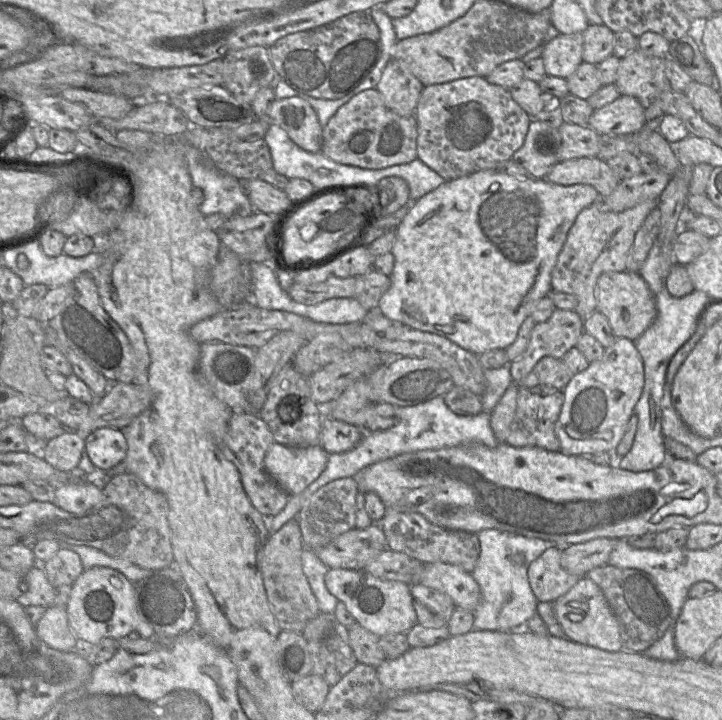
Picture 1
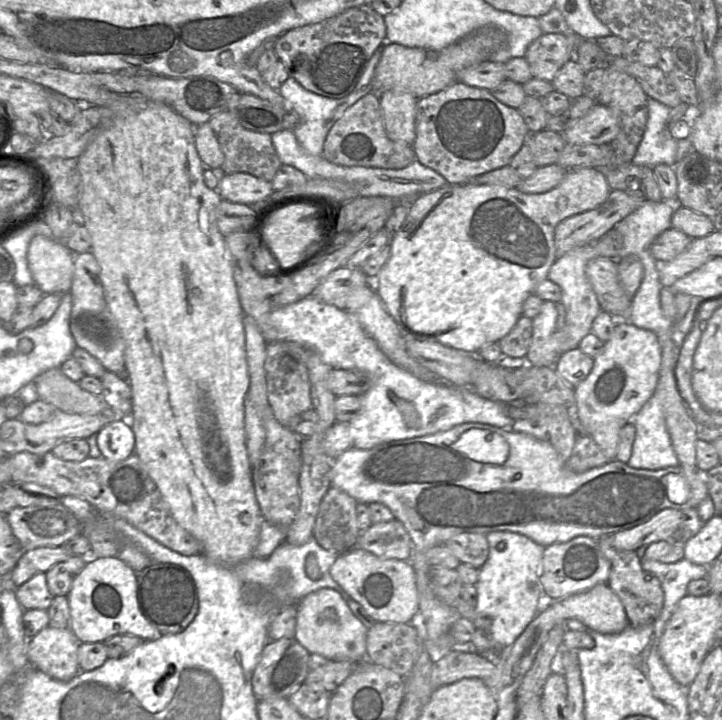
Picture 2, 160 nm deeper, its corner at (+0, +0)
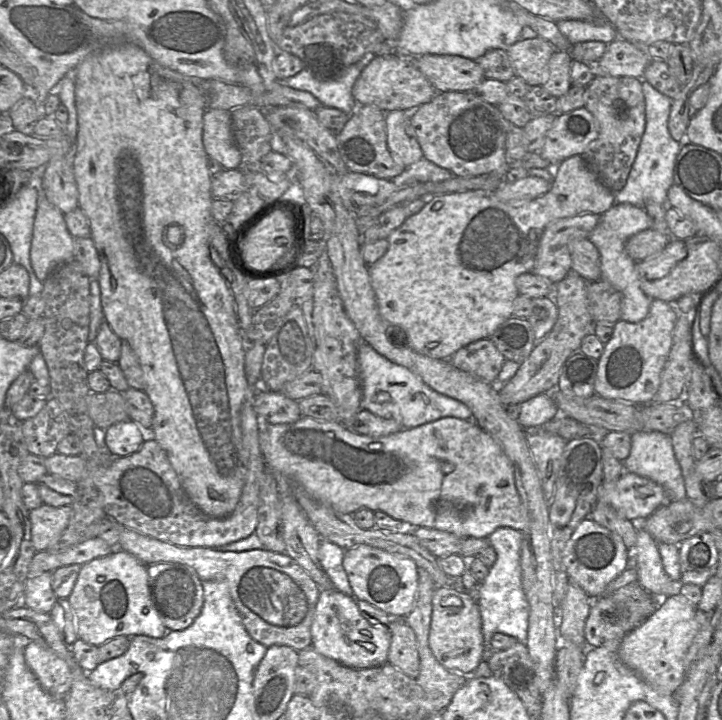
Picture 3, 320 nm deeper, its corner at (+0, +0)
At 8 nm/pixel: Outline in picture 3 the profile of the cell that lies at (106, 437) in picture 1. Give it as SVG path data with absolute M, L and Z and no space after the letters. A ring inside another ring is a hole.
M130 419L115 423L105 431L107 449L115 457L133 454L146 439L147 433Z

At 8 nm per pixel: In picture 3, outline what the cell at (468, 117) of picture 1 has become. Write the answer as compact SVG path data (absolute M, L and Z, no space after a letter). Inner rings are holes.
M472 92L437 93L430 101L409 112L409 120L422 149L423 157L449 170L455 176L473 177L489 174L508 162L505 143L507 133L513 124L503 117L497 106L482 100Z

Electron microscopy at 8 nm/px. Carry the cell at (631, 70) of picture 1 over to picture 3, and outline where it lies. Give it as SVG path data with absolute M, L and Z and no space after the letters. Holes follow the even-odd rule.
M597 74L586 86L584 107L594 117L598 136L581 156L597 178L613 192L625 186L645 131L646 107L642 81L630 76Z

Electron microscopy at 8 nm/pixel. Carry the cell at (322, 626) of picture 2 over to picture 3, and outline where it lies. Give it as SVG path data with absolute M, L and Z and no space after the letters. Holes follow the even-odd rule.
M321 590L311 626L312 647L320 654L355 669L387 663L391 634L379 629L360 613L356 599L339 590Z

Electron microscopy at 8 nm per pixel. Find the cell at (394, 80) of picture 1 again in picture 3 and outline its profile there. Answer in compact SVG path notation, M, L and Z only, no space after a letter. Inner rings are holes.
M388 111L384 121L388 149L398 161L408 167L423 158L422 149L410 124L409 112Z

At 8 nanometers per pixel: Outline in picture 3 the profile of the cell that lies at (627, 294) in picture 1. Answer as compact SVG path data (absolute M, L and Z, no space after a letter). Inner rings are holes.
M575 238L569 242L572 271L587 282L601 279L600 253L589 238Z

